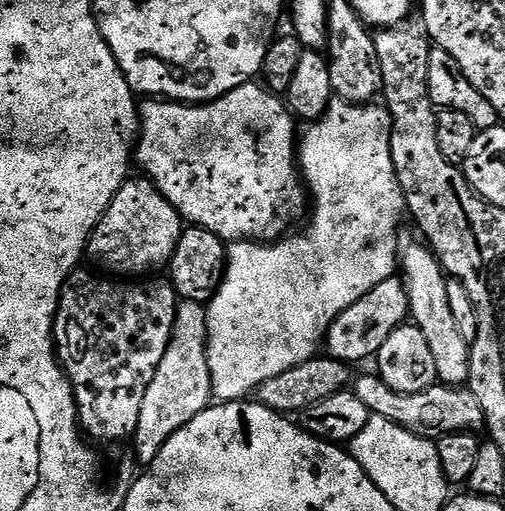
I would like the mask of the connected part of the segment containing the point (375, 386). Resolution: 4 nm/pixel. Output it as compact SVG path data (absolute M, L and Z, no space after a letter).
M379 374L355 376L354 390L358 401L366 405L366 409L375 418L394 421L402 429L433 441L450 433L471 431L480 433L486 424L482 413L482 401L474 397L474 393L464 385L433 385L418 393L398 393L386 385Z

